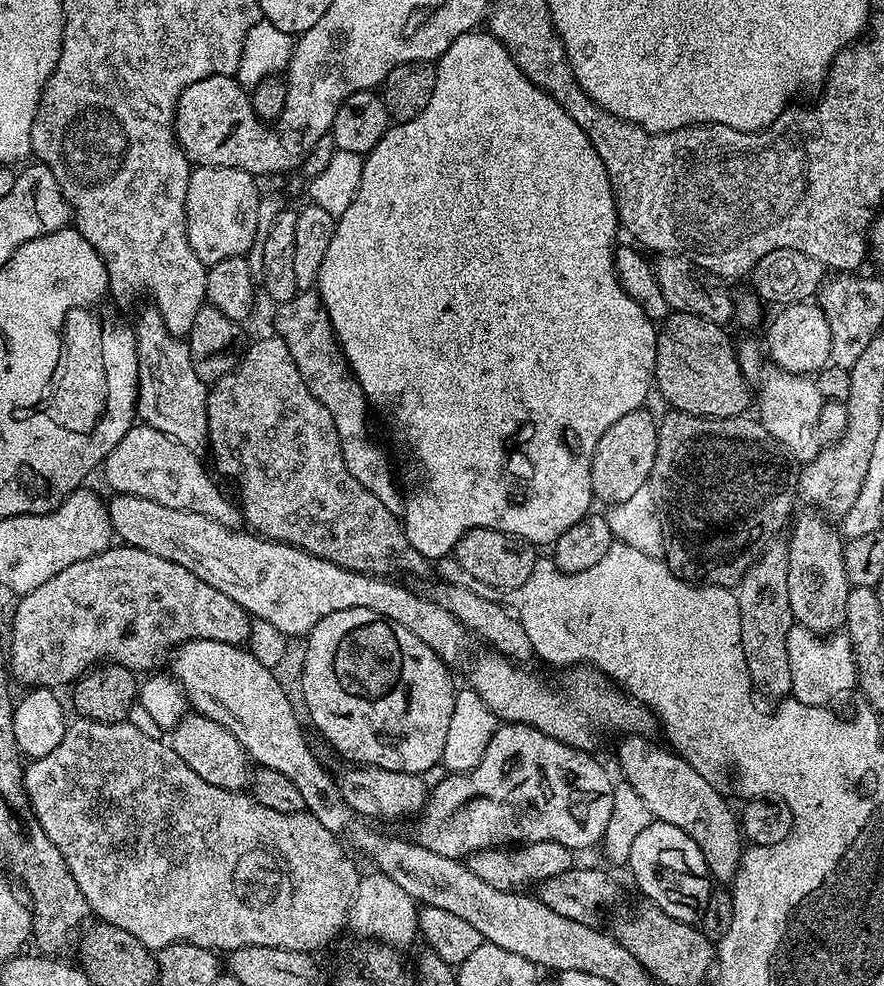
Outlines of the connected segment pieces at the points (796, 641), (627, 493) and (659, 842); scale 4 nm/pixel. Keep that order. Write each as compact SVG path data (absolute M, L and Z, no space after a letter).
M793 623L786 638L786 658L790 658L790 682L792 683L791 699L797 700L797 705L805 708L819 708L831 705L831 700L839 698L843 692L856 688L856 663L852 654L852 647L847 635L832 634L827 638L804 628L801 624Z
M647 407L635 408L630 414L622 414L614 426L598 438L592 459L592 495L605 506L626 502L656 471L657 417L647 412Z
M653 819L652 824L646 826L630 846L626 867L632 871L632 876L636 879L641 894L649 896L652 899L649 901L660 911L675 920L681 920L684 924L696 924L699 921L700 911L707 906L708 899L712 896L714 880L708 871L708 863L704 860L702 850L686 830L679 829L678 826L671 825L670 822Z

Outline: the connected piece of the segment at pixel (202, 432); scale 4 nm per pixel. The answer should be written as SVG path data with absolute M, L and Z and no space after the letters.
M154 306L134 320L134 335L142 361L140 365L140 388L138 416L145 425L170 438L182 446L196 450L208 436L210 429L210 388L200 377L197 361L191 347L183 339L174 338L166 330L160 311Z

